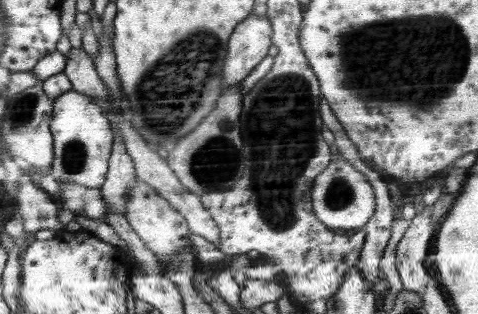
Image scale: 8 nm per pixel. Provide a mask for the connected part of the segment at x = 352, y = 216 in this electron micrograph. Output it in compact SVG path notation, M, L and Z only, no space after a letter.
M338 159L328 164L317 176L312 188L312 210L325 226L329 228L361 229L371 219L376 209L373 187L367 177L361 174L351 163Z

